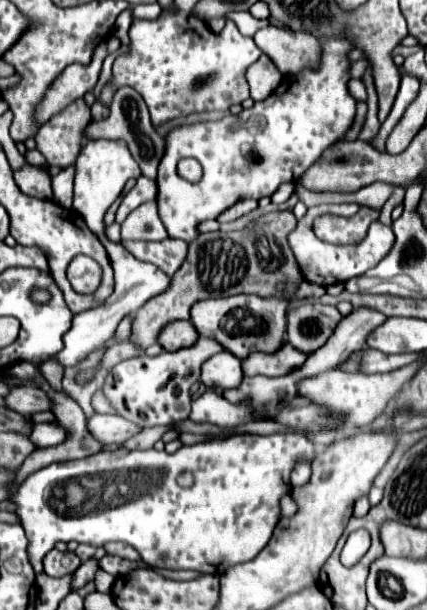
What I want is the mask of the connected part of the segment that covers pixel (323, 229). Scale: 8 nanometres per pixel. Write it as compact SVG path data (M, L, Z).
M361 207L361 211L357 211L351 217L339 217L339 215L321 215L315 219L313 223L313 231L319 239L327 241L327 243L359 243L365 235L367 229L373 221L377 221L379 211L371 211L369 207Z

